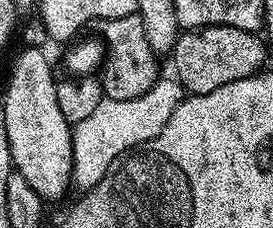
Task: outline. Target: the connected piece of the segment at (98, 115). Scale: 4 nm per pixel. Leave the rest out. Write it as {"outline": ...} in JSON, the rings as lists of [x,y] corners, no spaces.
{"outline":[[[158,79],[146,95],[138,99],[110,99],[105,97],[87,119],[82,119],[72,130],[72,185],[80,191],[92,189],[106,175],[117,157],[123,157],[130,149],[154,139],[158,131],[170,119],[174,107],[184,100],[186,90],[175,79]]]}

